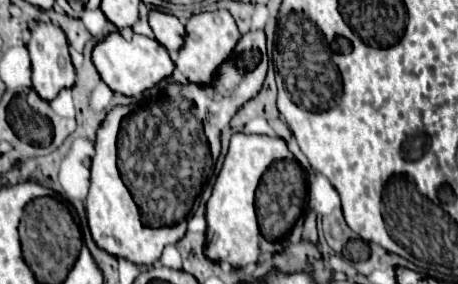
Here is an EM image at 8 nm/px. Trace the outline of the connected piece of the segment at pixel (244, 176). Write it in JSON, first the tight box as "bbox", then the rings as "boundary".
{"bbox":[205,133,295,267],"boundary":[[[237,133],[231,137],[229,153],[223,161],[223,169],[217,175],[213,195],[207,203],[209,245],[205,247],[205,253],[209,253],[209,259],[229,261],[233,267],[245,267],[249,263],[257,263],[259,251],[265,247],[261,245],[263,235],[257,225],[255,189],[265,169],[277,159],[295,159],[281,137],[247,135],[247,133]]]}

